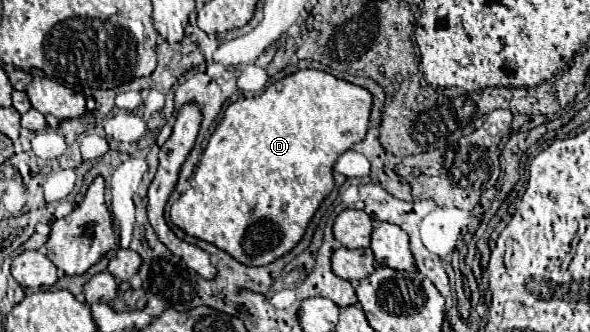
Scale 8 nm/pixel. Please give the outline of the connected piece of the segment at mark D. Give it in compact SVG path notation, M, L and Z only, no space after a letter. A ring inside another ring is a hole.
M298 70L266 86L260 96L232 102L198 162L190 188L172 204L170 222L188 236L210 242L244 266L266 266L290 252L306 232L308 222L332 192L332 166L340 154L360 142L368 128L372 94L356 84L320 70Z

